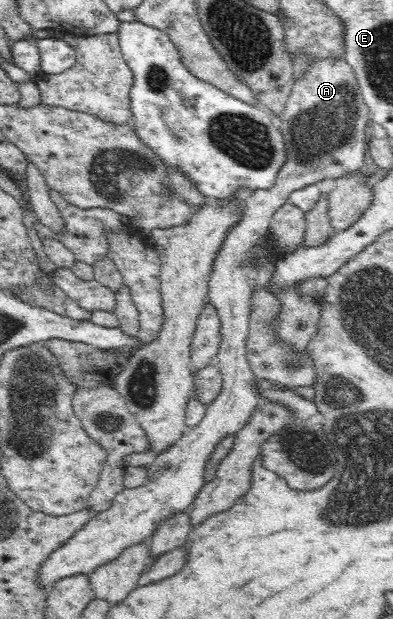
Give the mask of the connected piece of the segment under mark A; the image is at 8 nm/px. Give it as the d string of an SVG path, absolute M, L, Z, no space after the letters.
M323 57L314 60L306 73L292 83L290 97L285 105L285 110L277 117L276 122L285 140L287 159L278 173L271 188L253 191L242 203L242 216L238 223L230 228L230 233L224 239L222 247L214 259L212 275L209 285L208 301L217 310L221 319L221 342L219 343L218 355L213 359L213 364L219 367L223 377L223 386L218 397L207 407L207 414L199 423L198 427L189 429L167 452L156 456L147 465L150 479L141 487L135 489L126 488L115 495L111 508L100 512L94 520L86 523L66 543L56 548L40 569L40 587L46 591L52 590L54 583L62 578L78 577L90 574L95 568L100 567L116 559L124 549L136 543L147 541L157 530L158 525L166 523L173 515L190 509L198 492L207 482L204 479L205 465L215 450L215 445L224 437L236 434L244 428L253 411L261 404L263 398L259 391L258 378L250 371L250 364L246 359L246 336L249 335L249 315L251 312L251 298L253 292L271 280L275 274L276 263L281 256L272 253L262 254L256 265L251 265L251 249L260 245L270 236L269 227L275 212L284 204L289 203L289 195L293 191L305 188L309 185L328 185L329 181L347 176L348 173L364 173L366 168L365 155L369 138L369 129L372 126L369 119L368 106L362 100L359 83L344 58Z

